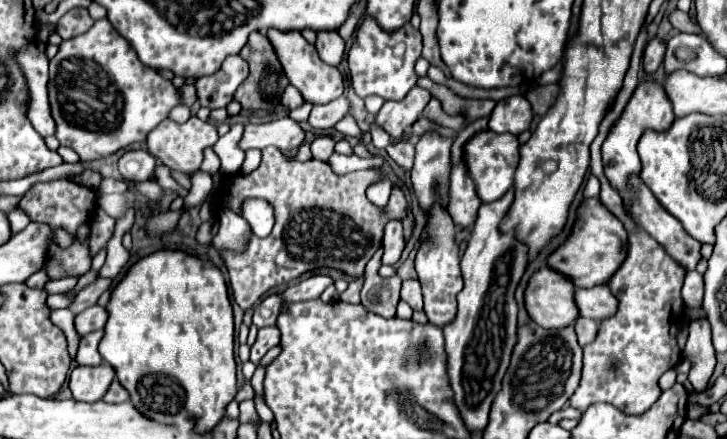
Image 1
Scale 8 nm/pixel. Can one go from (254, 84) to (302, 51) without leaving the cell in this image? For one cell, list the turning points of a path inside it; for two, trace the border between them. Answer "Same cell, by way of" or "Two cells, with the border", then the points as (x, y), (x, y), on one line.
Two cells, with the border (264, 32), (267, 41), (270, 41), (271, 47), (274, 49), (275, 55), (282, 65), (284, 74), (286, 74), (290, 81), (290, 85)

